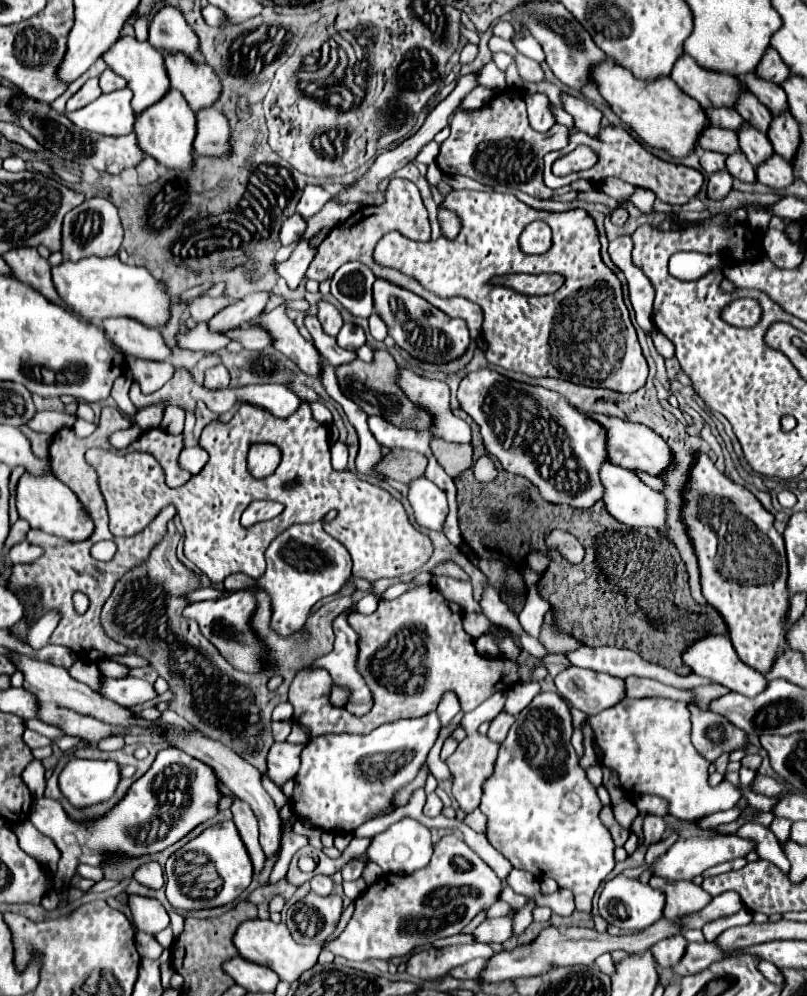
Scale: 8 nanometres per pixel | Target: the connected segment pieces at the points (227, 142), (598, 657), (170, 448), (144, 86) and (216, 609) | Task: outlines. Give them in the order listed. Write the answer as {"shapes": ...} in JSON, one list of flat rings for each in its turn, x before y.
{"shapes":[[[217,106,197,112,197,136,193,148,199,156,231,156,231,126]],[[581,646,575,652,567,654,569,662,579,666,579,668,589,668,597,672,607,672,609,676,621,676,627,678,631,674,635,676,647,676,655,678,667,686,673,688,689,688,689,684,713,684,707,678,689,674,689,676,679,676,671,670,659,668,651,662,645,662,639,654,631,650,619,650,619,648,589,648]],[[153,428,149,432,143,432,129,448,155,456,164,470,165,482,171,488,181,486,191,476,177,466,177,456,183,450,183,436,173,436,169,432]],[[131,36,119,38,109,52,103,54,103,60,107,62,107,66,117,72,119,76,123,76,127,80,127,86,133,92,133,112,135,116,139,116,139,112,147,110,151,104,159,102,167,92,169,92,169,76,167,76,167,68,165,68,165,58,159,50,155,50,149,42,137,42]],[[243,588,239,592,233,592,229,598,223,598,219,602,195,602,185,608,185,616,197,620,203,636,227,658,227,662,239,670,265,670,269,666,267,660,267,644,259,636,259,632,253,628,251,620,257,608,255,594,259,588]]]}

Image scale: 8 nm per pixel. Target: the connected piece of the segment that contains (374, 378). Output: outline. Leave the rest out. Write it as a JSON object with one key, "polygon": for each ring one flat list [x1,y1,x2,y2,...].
{"polygon":[[387,350,375,352,375,360,365,364,363,360,353,360,351,364,343,364,337,368,337,380,341,390,357,402,369,416,383,416,383,420,399,426,399,428,431,428,431,416,423,412,417,404,411,404,399,384,395,384,395,376,399,376,399,368,395,366,393,356]]}

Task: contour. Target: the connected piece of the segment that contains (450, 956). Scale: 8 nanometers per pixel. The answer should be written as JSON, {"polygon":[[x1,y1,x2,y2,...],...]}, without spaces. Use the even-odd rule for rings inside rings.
{"polygon":[[487,944,425,948,409,956,407,974,419,980,431,980,431,978,445,976,451,968,457,968,473,958,491,958,491,956,493,956,493,950]]}

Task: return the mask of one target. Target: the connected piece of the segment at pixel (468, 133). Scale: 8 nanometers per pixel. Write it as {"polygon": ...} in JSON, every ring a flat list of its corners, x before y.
{"polygon":[[519,88,503,90,493,96,485,106,475,110,459,108,451,120,451,136,443,142,443,152,437,156,437,166,445,174,463,174,481,184,489,186,507,186,513,190,527,192,537,198,551,198,565,192,589,192,593,184,589,180,579,180,559,190,551,190,541,182,543,156,551,150,567,146,569,130,561,124,555,124,547,132,535,132,527,120,527,108,523,92]]}

